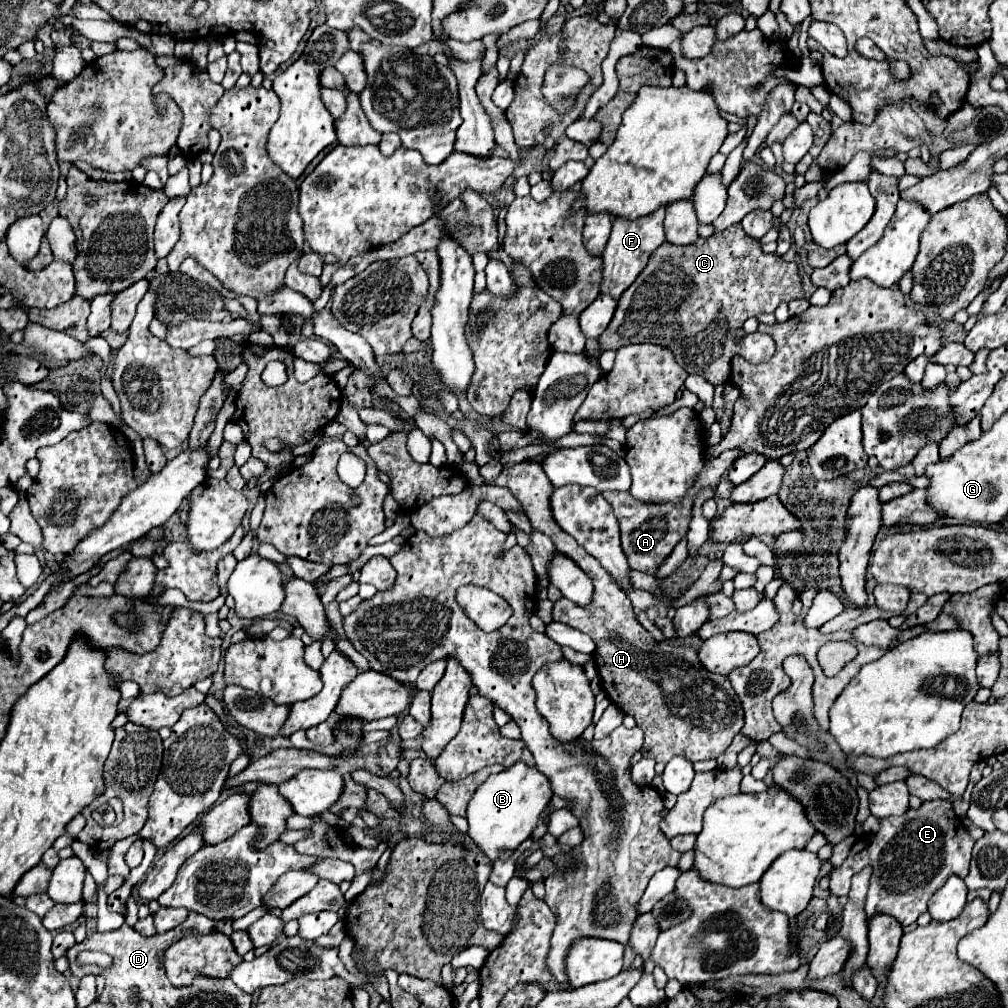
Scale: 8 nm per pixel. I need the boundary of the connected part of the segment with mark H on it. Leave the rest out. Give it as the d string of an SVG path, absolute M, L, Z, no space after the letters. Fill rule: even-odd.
M523 461L505 467L497 479L485 481L485 485L499 485L509 489L521 503L531 525L547 533L557 551L571 557L591 577L595 587L593 601L583 607L561 597L553 603L553 621L563 621L587 633L595 641L593 657L597 659L601 689L613 705L617 705L625 715L631 715L637 721L637 727L643 729L643 757L665 763L671 761L673 755L685 757L689 761L717 759L743 727L743 707L731 689L729 679L709 673L701 665L697 649L689 645L677 645L669 639L655 641L653 635L639 625L631 601L623 589L611 579L601 563L595 561L595 557L591 557L573 537L555 525L549 507L553 485L547 481L547 477L543 477L539 463Z

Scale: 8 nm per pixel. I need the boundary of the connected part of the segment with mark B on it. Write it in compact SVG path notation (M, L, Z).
M515 763L497 775L489 775L485 783L477 787L467 805L467 835L489 859L497 859L499 853L517 849L525 839L529 839L551 797L553 793L543 773L525 763Z

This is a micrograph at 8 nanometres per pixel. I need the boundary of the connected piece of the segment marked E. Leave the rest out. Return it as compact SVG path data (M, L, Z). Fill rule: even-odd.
M951 799L923 801L919 809L907 809L901 817L881 819L881 829L873 835L861 835L841 867L831 871L831 891L847 895L851 875L865 865L873 867L871 885L867 891L867 915L889 913L905 927L917 921L927 911L927 901L945 885L949 875L967 875L973 839L963 821L953 813Z

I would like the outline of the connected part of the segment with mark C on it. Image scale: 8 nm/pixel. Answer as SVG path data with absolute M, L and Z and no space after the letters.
M731 225L727 231L715 231L707 239L697 239L691 245L671 245L663 243L649 257L647 267L635 279L635 285L623 293L619 299L617 311L605 329L603 337L599 337L603 349L619 349L629 343L653 343L665 349L671 349L677 363L687 371L705 377L707 381L725 383L731 373L731 359L735 355L745 357L751 363L767 361L771 353L775 353L775 343L765 333L745 335L741 343L735 343L733 333L739 329L749 317L757 317L759 313L773 313L781 301L793 301L803 297L801 277L795 263L783 261L775 253L763 253L759 241L747 237L741 225Z

